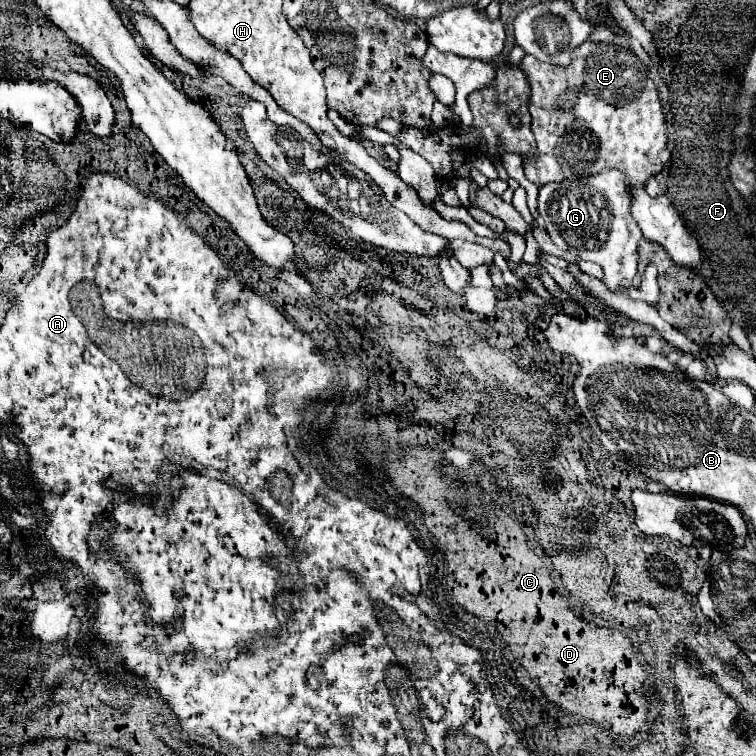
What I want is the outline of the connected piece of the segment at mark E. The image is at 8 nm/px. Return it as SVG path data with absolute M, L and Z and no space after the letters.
M599 24L595 32L575 48L571 56L571 64L567 68L547 64L535 60L533 56L525 54L519 68L527 76L531 94L529 94L529 114L531 114L531 130L535 134L537 152L533 158L523 158L525 176L537 184L561 182L571 178L595 176L601 170L621 170L635 182L645 182L651 172L661 172L661 150L667 144L667 134L663 128L663 112L659 104L659 96L655 92L655 84L651 76L637 76L639 62L637 62L637 42L629 36L617 36L605 24Z

